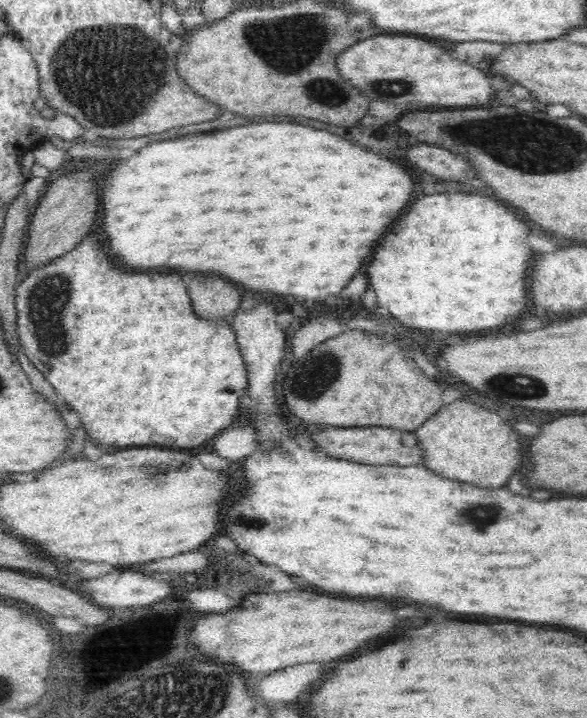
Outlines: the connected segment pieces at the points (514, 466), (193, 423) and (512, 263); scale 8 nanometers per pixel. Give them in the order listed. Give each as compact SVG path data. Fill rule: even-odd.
M458 400L440 408L438 414L421 424L414 431L418 444L424 449L420 464L450 480L480 488L498 488L504 486L508 478L522 466L522 438L496 412L484 410L482 416L478 416L478 412L478 404L470 400Z
M89 234L74 250L60 255L59 259L38 267L16 288L17 331L22 350L30 362L46 376L56 392L82 420L84 430L96 444L102 446L166 446L166 448L192 448L214 438L220 430L232 426L246 412L240 398L248 390L248 369L240 353L237 336L230 320L202 320L196 316L188 288L176 272L124 272L104 252L102 238Z
M432 194L432 196L424 196L420 200L416 200L406 218L396 220L394 226L388 228L388 234L380 238L380 244L376 248L374 260L368 266L368 278L372 288L376 290L378 296L378 304L386 310L390 310L390 314L394 318L398 318L402 324L412 326L412 328L420 328L420 330L444 330L444 332L480 332L480 330L494 330L498 326L504 326L516 318L520 318L520 314L526 310L528 304L528 296L526 296L526 270L530 268L530 262L534 258L532 248L528 246L528 234L530 228L504 204L486 198L486 196L478 196L478 194Z

